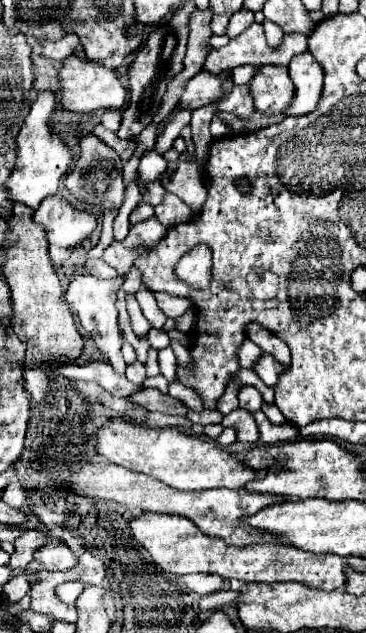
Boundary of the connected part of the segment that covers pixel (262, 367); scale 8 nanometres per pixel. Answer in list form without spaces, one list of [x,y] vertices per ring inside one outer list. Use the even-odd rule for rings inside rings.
[[[262,353],[262,359],[258,359],[252,369],[256,371],[256,375],[258,375],[268,387],[274,387],[276,381],[278,381],[278,377],[280,377],[280,373],[286,371],[286,369],[284,369],[280,363],[276,363],[274,357],[268,355],[268,353]]]

